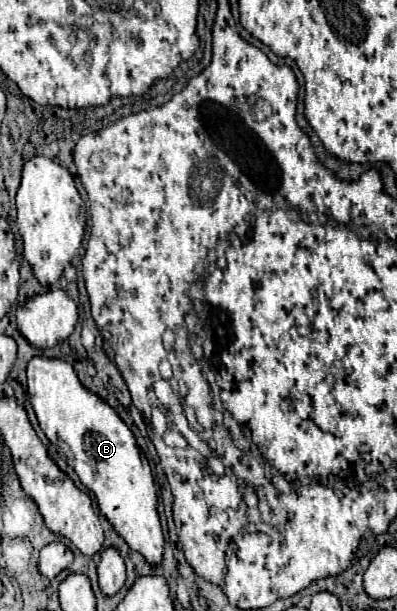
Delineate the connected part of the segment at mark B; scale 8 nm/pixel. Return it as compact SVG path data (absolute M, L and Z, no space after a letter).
M35 356L27 366L27 394L37 414L41 430L45 432L49 442L59 448L57 452L71 464L81 484L95 494L99 512L113 524L117 534L129 544L131 550L139 552L151 566L157 566L163 560L163 544L165 544L163 528L157 514L157 492L149 462L141 454L133 432L125 426L125 422L117 416L117 412L111 406L107 406L97 394L89 392L79 382L73 366L67 364L65 360Z

